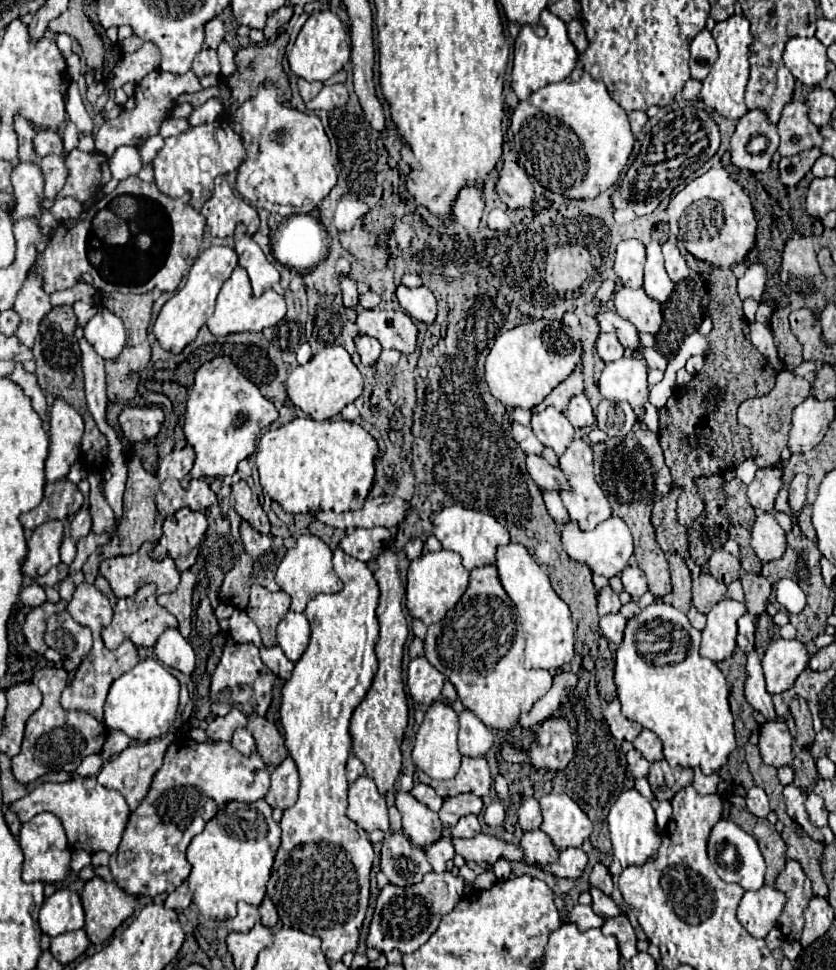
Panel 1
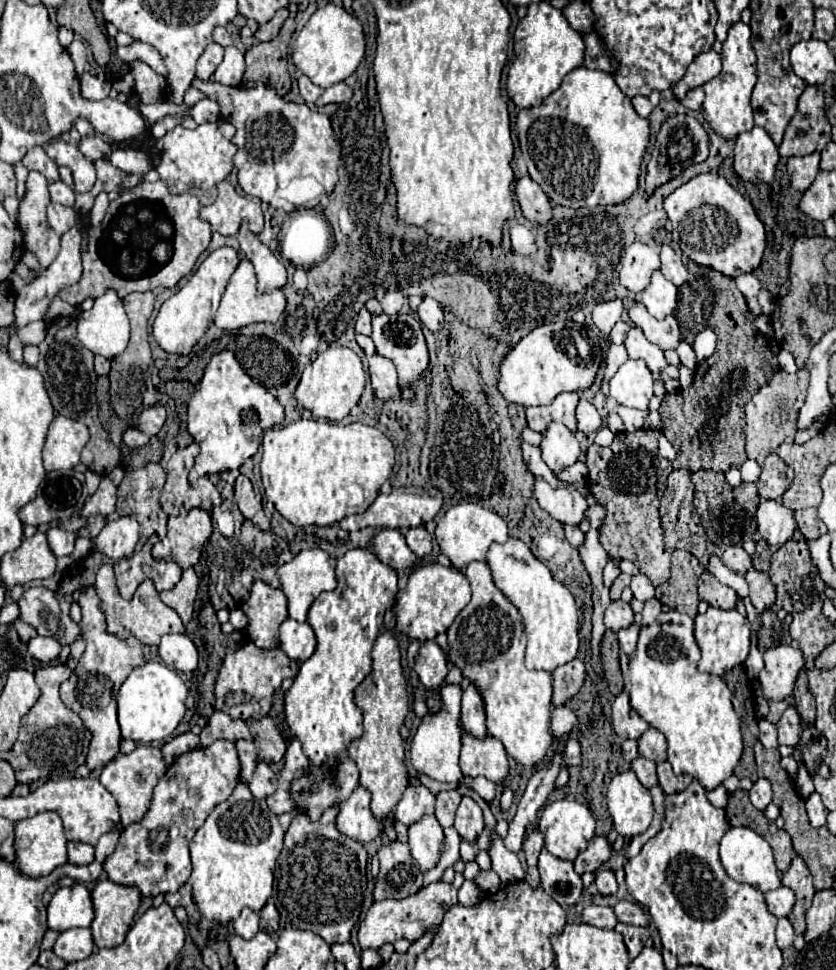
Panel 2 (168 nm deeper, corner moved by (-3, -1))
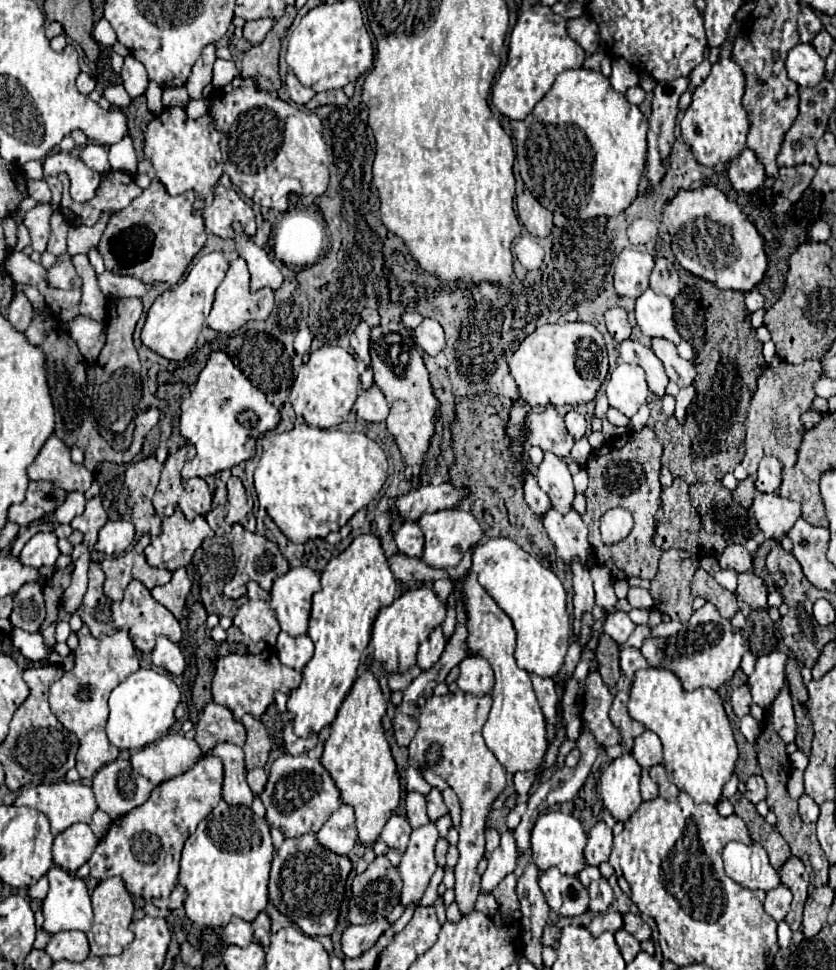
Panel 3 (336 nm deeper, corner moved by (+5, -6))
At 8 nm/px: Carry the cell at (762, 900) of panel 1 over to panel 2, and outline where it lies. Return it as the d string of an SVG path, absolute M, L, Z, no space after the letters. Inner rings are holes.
M778 887L774 891L768 891L766 895L766 903L768 903L768 911L776 917L786 917L792 907L794 907L794 891L790 887Z

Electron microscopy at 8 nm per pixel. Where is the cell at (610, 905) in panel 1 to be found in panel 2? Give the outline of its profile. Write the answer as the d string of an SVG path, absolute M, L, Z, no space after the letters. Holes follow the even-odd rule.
M620 901L616 907L616 917L620 923L628 923L628 925L638 925L638 927L646 927L648 925L648 915L644 913L644 909L638 903L632 901Z

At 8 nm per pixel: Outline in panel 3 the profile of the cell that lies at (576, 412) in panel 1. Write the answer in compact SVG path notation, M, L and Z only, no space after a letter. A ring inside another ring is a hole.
M570 410L570 412L566 414L566 428L568 428L568 432L578 440L578 438L582 438L582 436L586 434L588 424L586 424L586 418L584 418L580 412Z

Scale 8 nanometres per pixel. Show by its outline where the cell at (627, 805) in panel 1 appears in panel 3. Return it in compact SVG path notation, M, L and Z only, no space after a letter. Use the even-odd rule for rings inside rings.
M626 754L616 758L600 776L604 808L614 816L616 822L626 824L626 820L630 820L630 816L642 804L638 790L640 772L642 768L632 754Z

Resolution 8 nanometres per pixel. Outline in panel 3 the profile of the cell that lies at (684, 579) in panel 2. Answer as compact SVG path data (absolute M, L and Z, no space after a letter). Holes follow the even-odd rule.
M666 550L660 558L660 568L652 580L650 594L654 608L668 614L672 620L686 622L692 616L690 580L698 570L698 560L684 550Z

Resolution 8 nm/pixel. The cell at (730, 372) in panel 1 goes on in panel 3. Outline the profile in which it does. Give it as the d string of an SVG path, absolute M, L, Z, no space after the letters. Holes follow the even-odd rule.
M698 280L698 288L706 312L706 344L694 360L696 378L692 386L696 390L696 400L684 422L678 422L676 416L666 416L658 398L648 404L648 426L664 444L662 464L670 468L672 476L682 478L688 484L722 480L724 474L732 472L742 460L744 420L754 394L748 376L752 376L756 368L756 376L760 376L760 370L766 368L762 343L756 337L756 330L750 324L750 312L744 306L744 294L738 290L722 290L708 280Z

